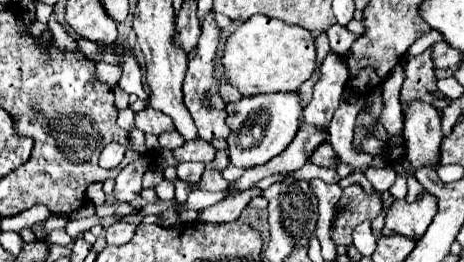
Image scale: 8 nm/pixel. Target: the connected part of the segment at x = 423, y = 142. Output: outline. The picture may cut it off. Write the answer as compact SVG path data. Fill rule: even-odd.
M411 100L405 104L405 146L411 168L431 166L437 170L441 144L441 118L433 104Z

